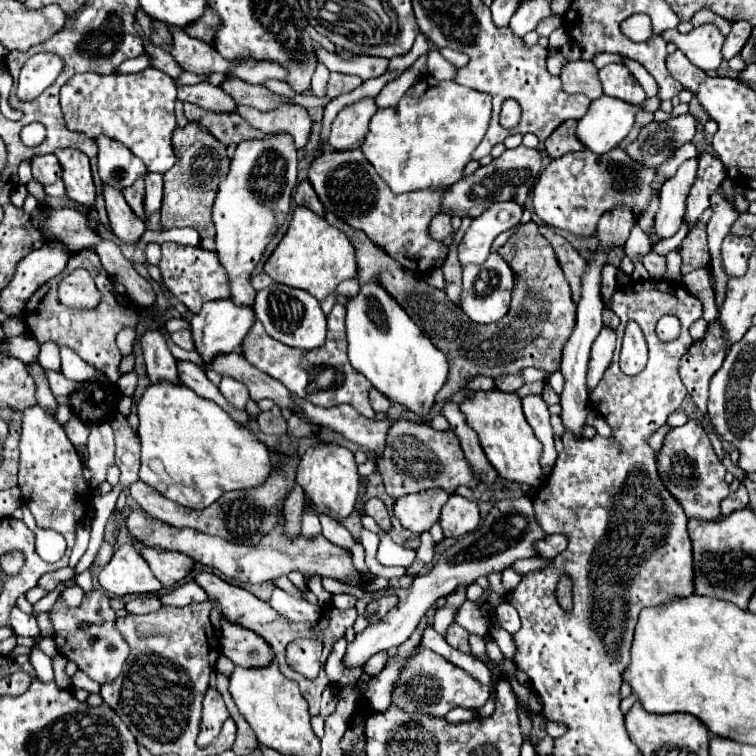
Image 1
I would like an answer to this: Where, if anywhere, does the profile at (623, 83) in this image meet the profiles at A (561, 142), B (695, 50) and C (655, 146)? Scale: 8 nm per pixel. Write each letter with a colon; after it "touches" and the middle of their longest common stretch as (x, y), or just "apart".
A: apart
B: apart
C: apart

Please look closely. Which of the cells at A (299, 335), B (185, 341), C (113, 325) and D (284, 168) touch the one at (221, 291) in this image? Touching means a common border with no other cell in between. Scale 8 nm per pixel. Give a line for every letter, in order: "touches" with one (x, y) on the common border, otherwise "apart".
A: apart
B: apart
C: apart
D: touches (226, 274)

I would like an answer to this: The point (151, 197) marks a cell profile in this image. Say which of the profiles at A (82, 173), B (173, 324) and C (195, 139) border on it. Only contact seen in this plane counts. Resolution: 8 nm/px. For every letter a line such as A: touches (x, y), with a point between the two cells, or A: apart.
A: apart
B: apart
C: touches (162, 192)

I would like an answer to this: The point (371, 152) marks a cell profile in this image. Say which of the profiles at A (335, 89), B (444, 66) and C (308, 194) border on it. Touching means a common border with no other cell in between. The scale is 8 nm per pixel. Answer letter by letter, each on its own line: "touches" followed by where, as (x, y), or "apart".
A: apart
B: touches (438, 79)
C: apart

